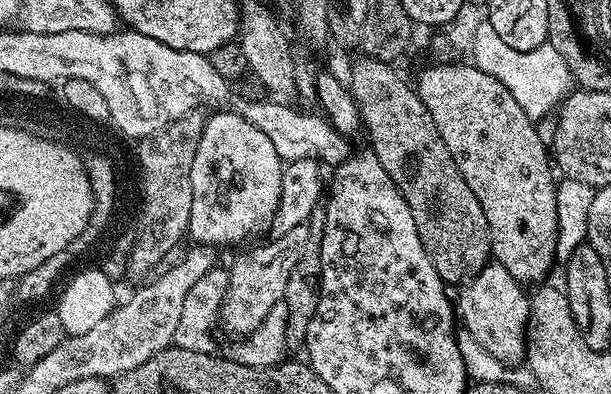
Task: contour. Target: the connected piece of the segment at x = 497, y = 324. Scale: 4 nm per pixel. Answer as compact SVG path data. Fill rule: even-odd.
M494 261L474 272L463 289L459 299L457 295L457 315L462 330L468 331L485 353L500 359L505 365L522 364L527 353L527 329L531 317L528 292L516 282L505 265Z

